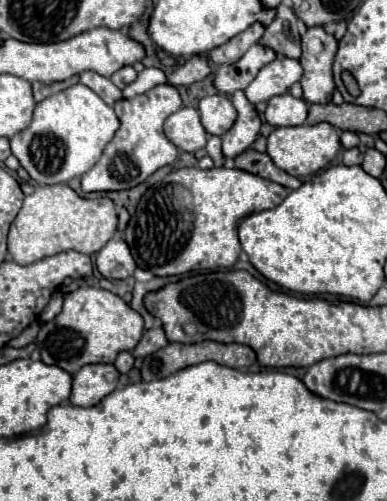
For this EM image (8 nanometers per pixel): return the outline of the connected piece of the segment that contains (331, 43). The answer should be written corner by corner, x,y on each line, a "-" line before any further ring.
310,27
306,35
316,35
324,43
324,51
316,59
308,59
308,51
302,49
300,63
304,67
304,75
300,79
304,89
304,99
308,103
330,103
334,93
334,77
332,77
332,61
336,57
338,39
324,31
324,27

